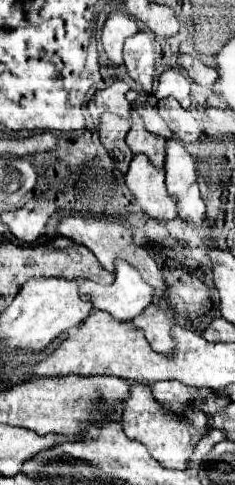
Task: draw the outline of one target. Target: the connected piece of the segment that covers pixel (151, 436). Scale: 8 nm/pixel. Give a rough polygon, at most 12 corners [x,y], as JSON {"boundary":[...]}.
{"boundary":[[135,385],[123,429],[169,469],[187,469],[211,431],[195,409],[167,411]]}

